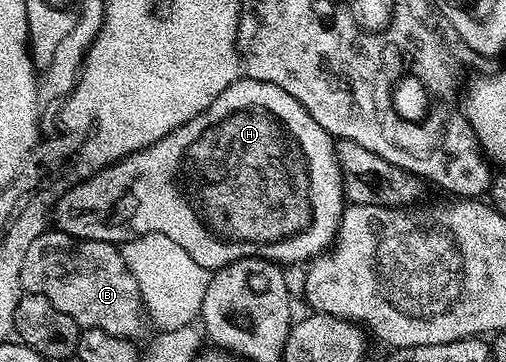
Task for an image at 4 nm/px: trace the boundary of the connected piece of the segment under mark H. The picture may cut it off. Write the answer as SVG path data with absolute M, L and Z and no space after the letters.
M242 76L223 92L219 92L219 96L211 100L211 104L202 114L196 114L191 120L177 126L158 142L143 146L134 154L129 154L126 158L120 158L110 166L105 166L96 174L90 174L88 178L72 183L52 207L51 222L52 225L57 225L54 227L62 234L70 234L75 239L91 242L121 244L142 234L162 234L175 240L175 244L179 244L179 248L183 248L183 252L187 252L191 260L195 260L204 270L216 272L227 264L237 262L240 258L265 258L268 262L278 264L308 263L318 254L323 254L330 249L333 239L337 237L337 226L341 223L342 209L341 169L337 167L334 139L313 119L311 112L295 96L291 96L286 90L271 82L260 82L255 78Z

